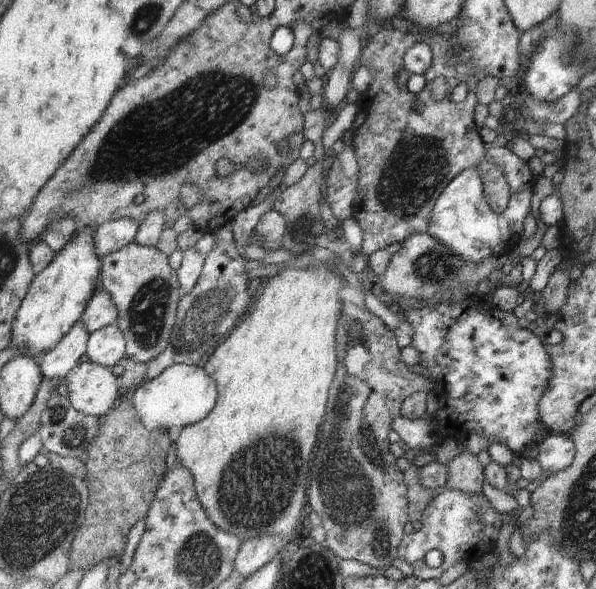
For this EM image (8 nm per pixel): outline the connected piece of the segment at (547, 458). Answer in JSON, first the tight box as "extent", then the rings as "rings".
{"extent":[536,433,575,476],"rings":[[[546,433],[538,439],[536,460],[544,476],[566,469],[575,456],[575,447],[569,436],[558,433]]]}

